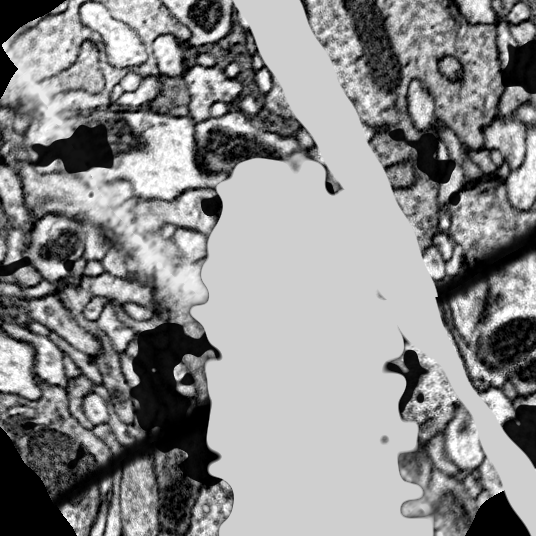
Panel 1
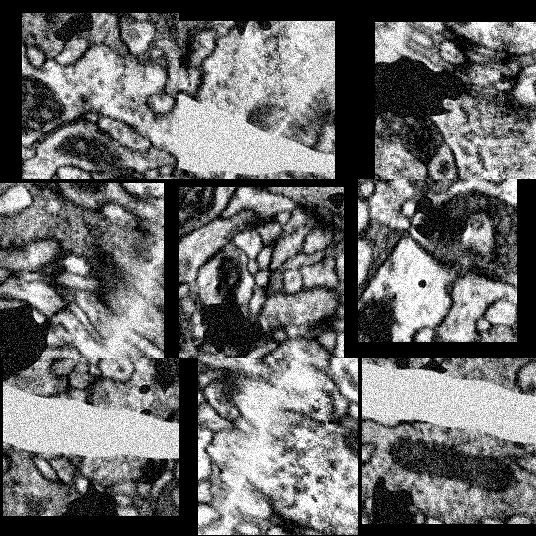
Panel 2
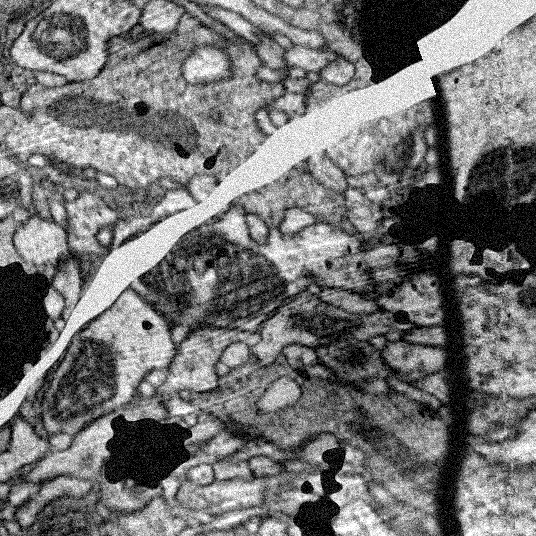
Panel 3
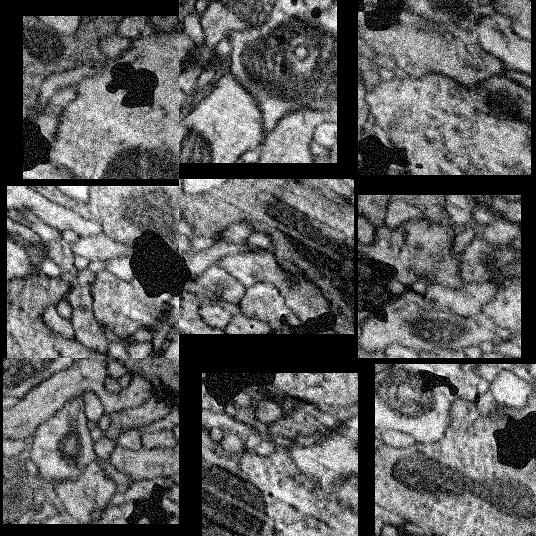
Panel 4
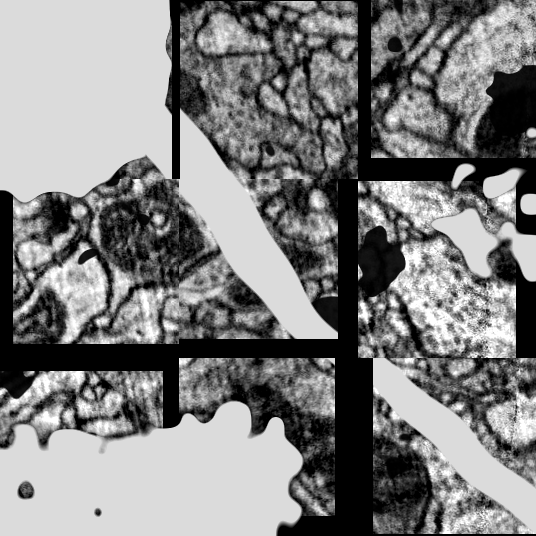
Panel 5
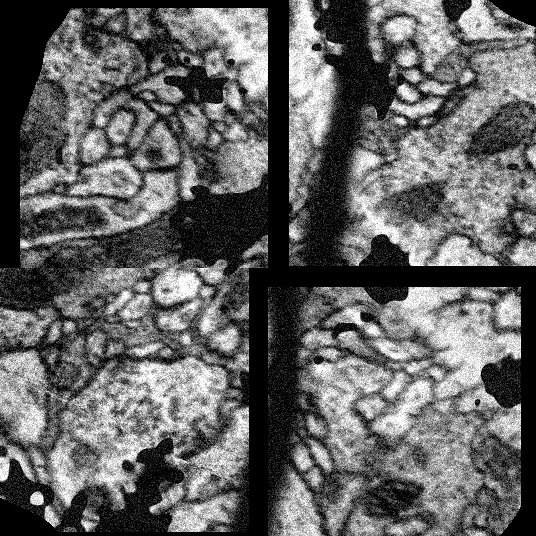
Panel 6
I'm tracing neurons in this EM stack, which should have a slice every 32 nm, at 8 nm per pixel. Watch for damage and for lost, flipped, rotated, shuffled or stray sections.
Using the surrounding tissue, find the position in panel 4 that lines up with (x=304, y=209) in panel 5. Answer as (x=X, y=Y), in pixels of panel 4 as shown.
(x=453, y=281)

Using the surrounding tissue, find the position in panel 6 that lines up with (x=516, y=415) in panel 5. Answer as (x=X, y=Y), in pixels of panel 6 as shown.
(x=23, y=380)

